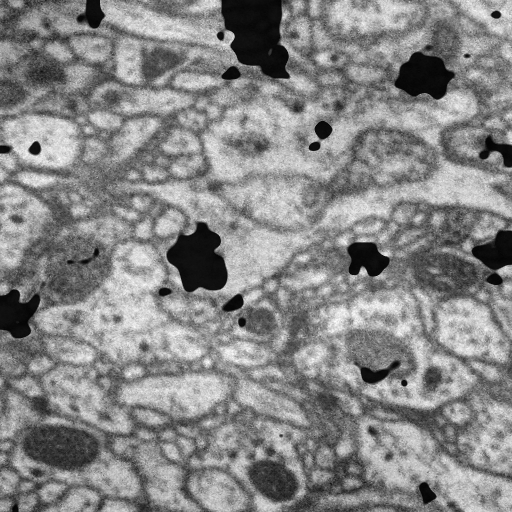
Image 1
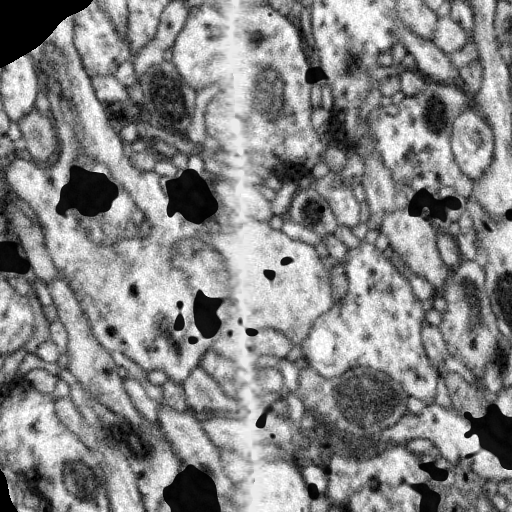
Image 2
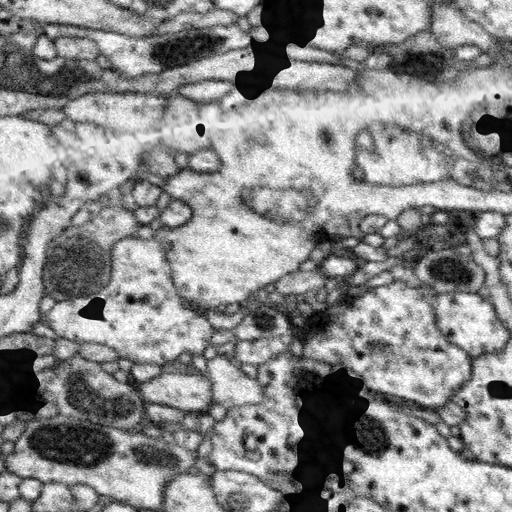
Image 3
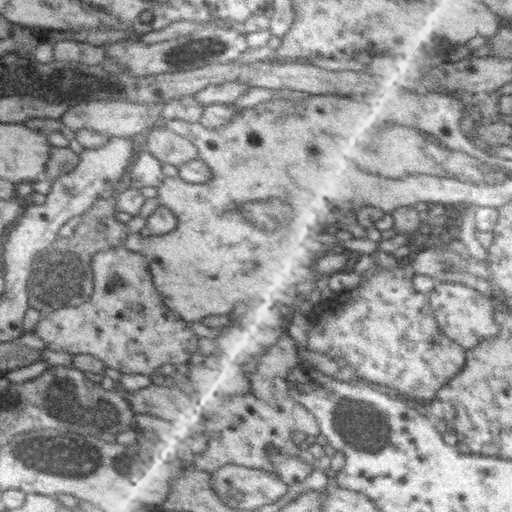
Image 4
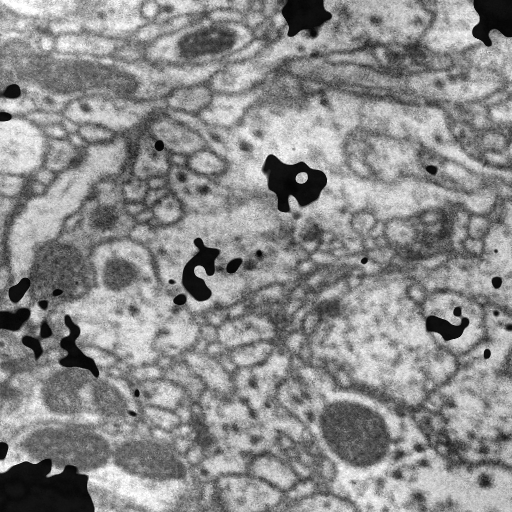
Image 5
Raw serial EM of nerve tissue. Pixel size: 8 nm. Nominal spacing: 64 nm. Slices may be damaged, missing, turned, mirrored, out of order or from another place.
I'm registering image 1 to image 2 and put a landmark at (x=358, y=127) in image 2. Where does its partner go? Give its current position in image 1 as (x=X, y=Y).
(x=303, y=408)

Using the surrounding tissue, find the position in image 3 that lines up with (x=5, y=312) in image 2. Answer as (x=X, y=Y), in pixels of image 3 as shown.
(x=344, y=21)

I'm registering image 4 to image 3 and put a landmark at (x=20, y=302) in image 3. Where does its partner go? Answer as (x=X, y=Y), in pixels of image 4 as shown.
(x=6, y=312)

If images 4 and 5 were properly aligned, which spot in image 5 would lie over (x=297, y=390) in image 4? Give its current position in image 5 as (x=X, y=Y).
(x=291, y=398)

